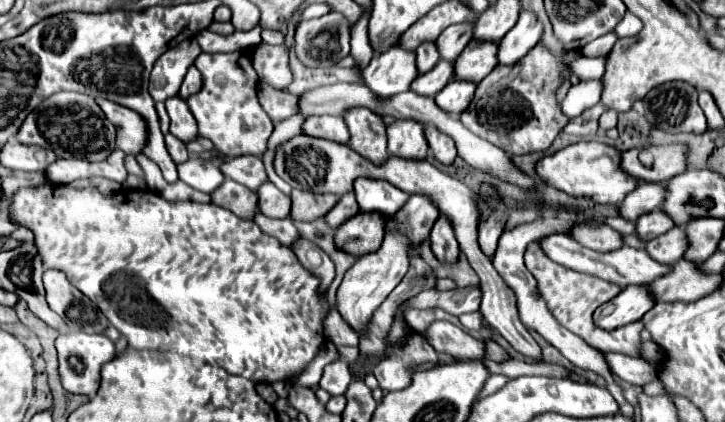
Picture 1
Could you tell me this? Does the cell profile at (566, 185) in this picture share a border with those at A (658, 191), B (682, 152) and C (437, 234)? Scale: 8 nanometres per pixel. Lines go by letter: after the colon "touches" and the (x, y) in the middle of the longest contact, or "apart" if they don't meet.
A: touches (629, 194)
B: touches (627, 171)
C: apart

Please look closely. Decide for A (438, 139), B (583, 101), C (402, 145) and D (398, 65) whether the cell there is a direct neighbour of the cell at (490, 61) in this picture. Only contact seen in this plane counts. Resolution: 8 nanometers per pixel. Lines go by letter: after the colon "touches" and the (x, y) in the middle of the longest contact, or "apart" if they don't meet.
A: apart
B: apart
C: apart
D: apart

